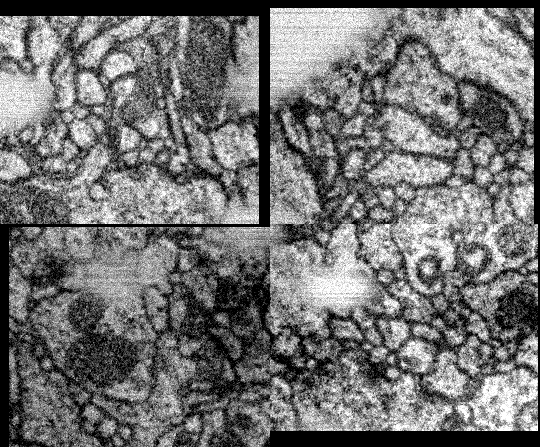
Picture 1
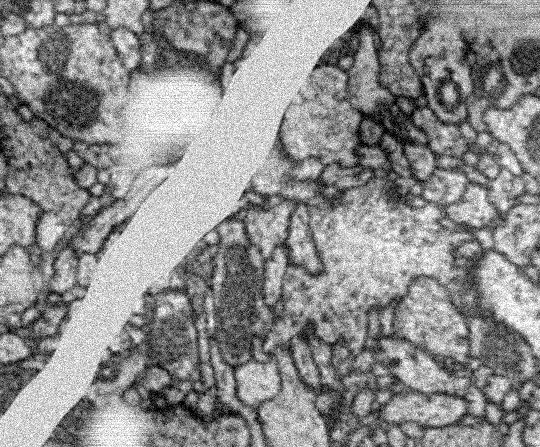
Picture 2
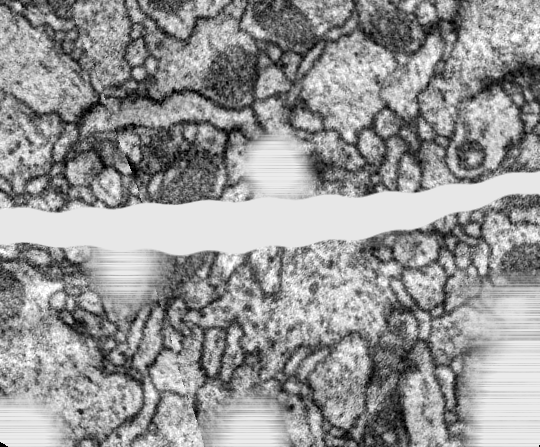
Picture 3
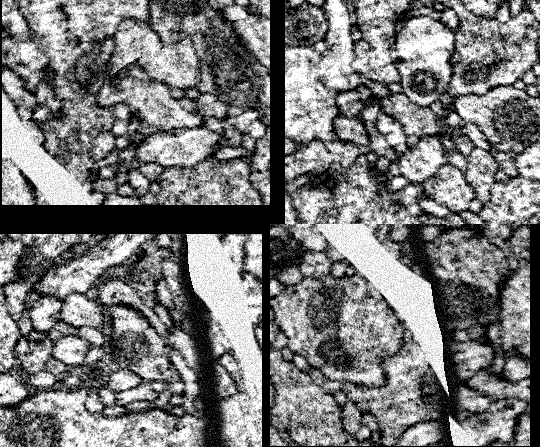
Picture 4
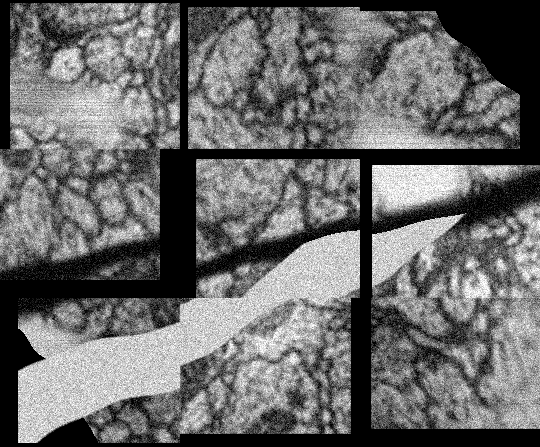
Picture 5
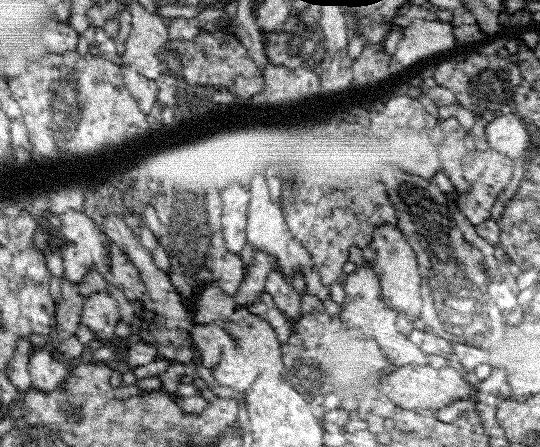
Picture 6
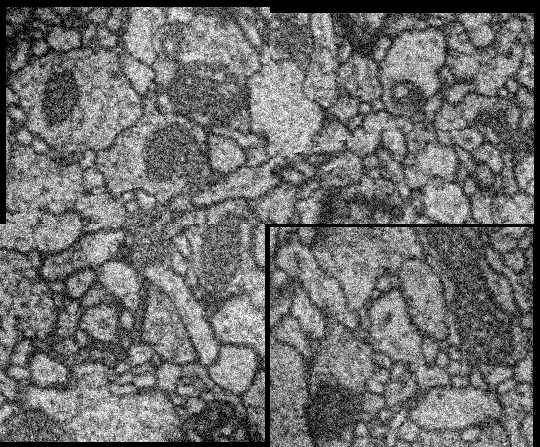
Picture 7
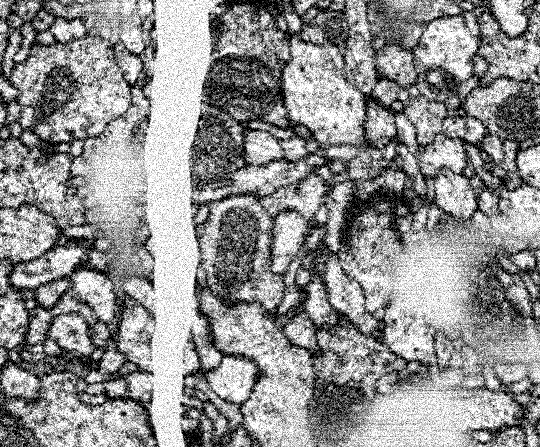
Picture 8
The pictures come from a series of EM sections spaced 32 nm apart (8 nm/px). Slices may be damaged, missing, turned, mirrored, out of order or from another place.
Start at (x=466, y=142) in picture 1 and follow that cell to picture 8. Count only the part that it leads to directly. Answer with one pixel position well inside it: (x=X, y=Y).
(x=473, y=365)

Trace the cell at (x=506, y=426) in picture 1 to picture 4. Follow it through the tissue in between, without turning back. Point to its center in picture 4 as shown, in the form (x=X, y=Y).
(x=514, y=201)

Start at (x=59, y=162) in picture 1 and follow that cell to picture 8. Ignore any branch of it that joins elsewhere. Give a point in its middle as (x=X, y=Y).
(x=34, y=355)

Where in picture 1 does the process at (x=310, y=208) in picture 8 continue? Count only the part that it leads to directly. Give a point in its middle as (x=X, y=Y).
(x=254, y=425)

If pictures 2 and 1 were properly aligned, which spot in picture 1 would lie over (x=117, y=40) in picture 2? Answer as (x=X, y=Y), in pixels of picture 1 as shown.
(x=147, y=301)

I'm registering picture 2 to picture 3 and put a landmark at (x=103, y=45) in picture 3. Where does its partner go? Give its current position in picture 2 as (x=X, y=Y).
(x=56, y=189)

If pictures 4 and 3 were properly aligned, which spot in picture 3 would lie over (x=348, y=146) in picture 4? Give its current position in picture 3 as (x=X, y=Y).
(x=361, y=156)

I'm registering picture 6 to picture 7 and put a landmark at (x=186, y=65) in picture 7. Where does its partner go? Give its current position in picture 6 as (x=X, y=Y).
(x=189, y=83)

